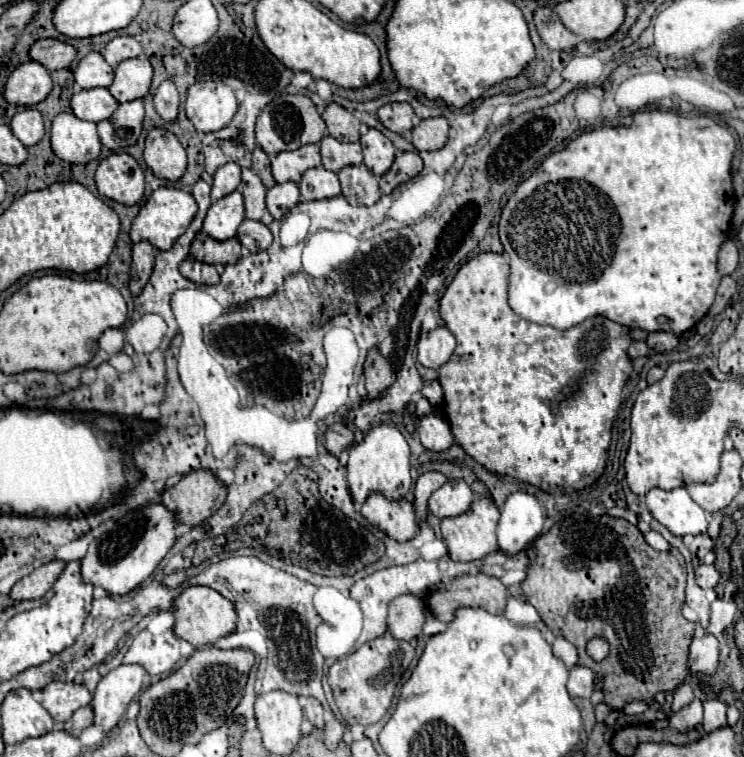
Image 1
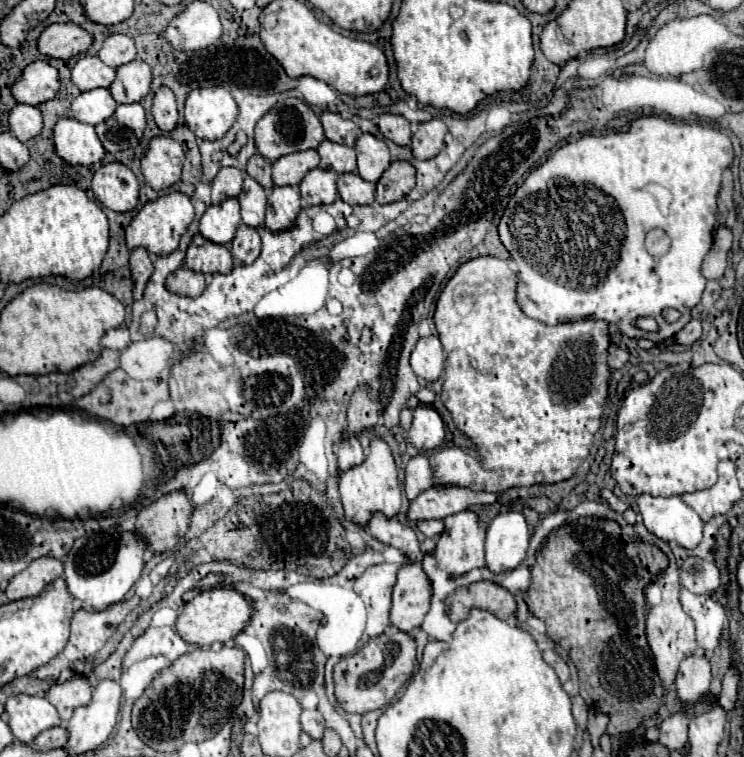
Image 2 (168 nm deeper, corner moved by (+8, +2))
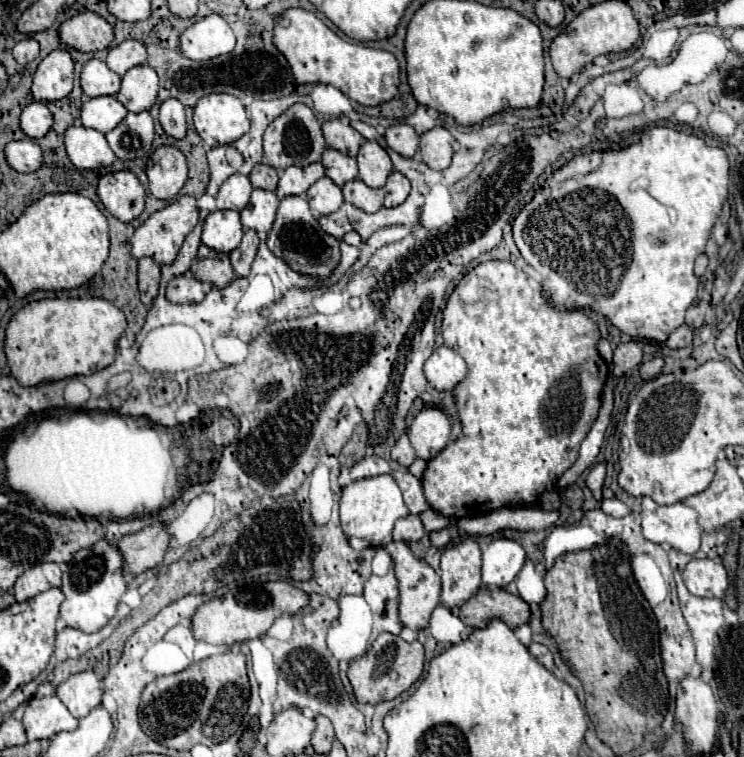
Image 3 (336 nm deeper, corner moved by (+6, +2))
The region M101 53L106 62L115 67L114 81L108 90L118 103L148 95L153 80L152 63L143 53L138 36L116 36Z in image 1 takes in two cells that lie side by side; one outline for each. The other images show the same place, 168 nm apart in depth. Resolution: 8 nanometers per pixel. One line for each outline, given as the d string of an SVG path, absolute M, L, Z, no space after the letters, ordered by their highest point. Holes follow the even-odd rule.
M116 36L101 51L102 57L110 66L118 66L123 60L138 58L143 53L138 36Z
M142 53L115 66L114 81L108 90L118 103L139 100L148 95L152 80L152 63Z

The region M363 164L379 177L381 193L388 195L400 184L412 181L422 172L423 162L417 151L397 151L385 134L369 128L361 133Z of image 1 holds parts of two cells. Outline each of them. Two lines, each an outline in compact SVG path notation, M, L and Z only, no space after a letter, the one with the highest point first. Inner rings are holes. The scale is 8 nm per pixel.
M375 128L364 130L360 145L363 150L363 164L374 176L380 177L392 167L397 149L385 134Z
M397 151L392 167L379 177L381 193L388 195L400 184L412 181L422 172L423 162L417 151Z

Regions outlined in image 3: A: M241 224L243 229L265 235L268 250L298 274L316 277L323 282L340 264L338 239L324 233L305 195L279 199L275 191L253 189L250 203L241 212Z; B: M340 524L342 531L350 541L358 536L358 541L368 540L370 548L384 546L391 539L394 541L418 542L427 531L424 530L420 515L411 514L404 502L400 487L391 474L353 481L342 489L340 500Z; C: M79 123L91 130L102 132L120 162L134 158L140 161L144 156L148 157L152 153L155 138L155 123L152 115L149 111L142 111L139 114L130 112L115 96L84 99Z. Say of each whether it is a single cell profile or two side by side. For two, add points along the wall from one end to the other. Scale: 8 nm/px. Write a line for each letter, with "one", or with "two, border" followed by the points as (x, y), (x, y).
A: two, border (280, 199), (274, 221), (265, 235)
B: two, border (410, 514), (408, 513), (401, 517), (393, 525), (391, 531), (392, 538)
C: two, border (129, 111), (117, 124), (105, 135)

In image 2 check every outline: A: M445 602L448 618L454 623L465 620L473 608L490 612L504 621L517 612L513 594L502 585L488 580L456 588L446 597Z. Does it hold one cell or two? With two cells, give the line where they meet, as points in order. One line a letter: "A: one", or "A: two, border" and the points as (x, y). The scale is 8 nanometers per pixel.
A: one

